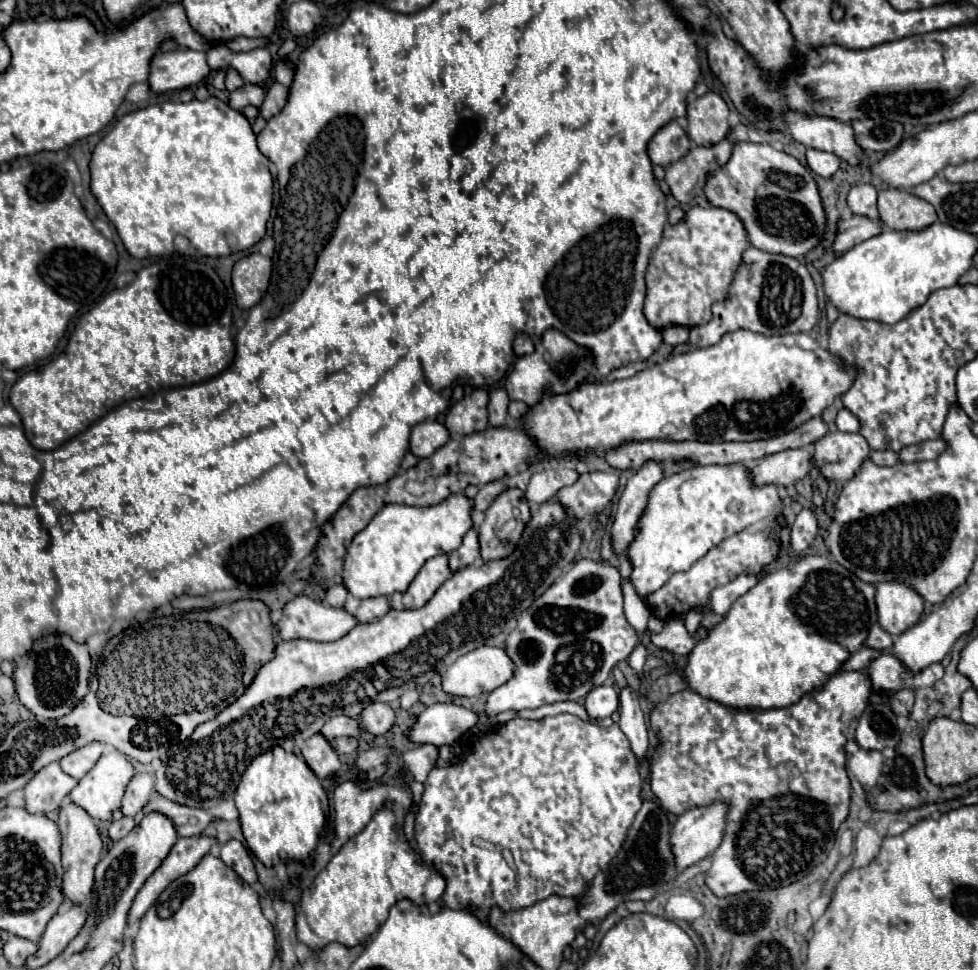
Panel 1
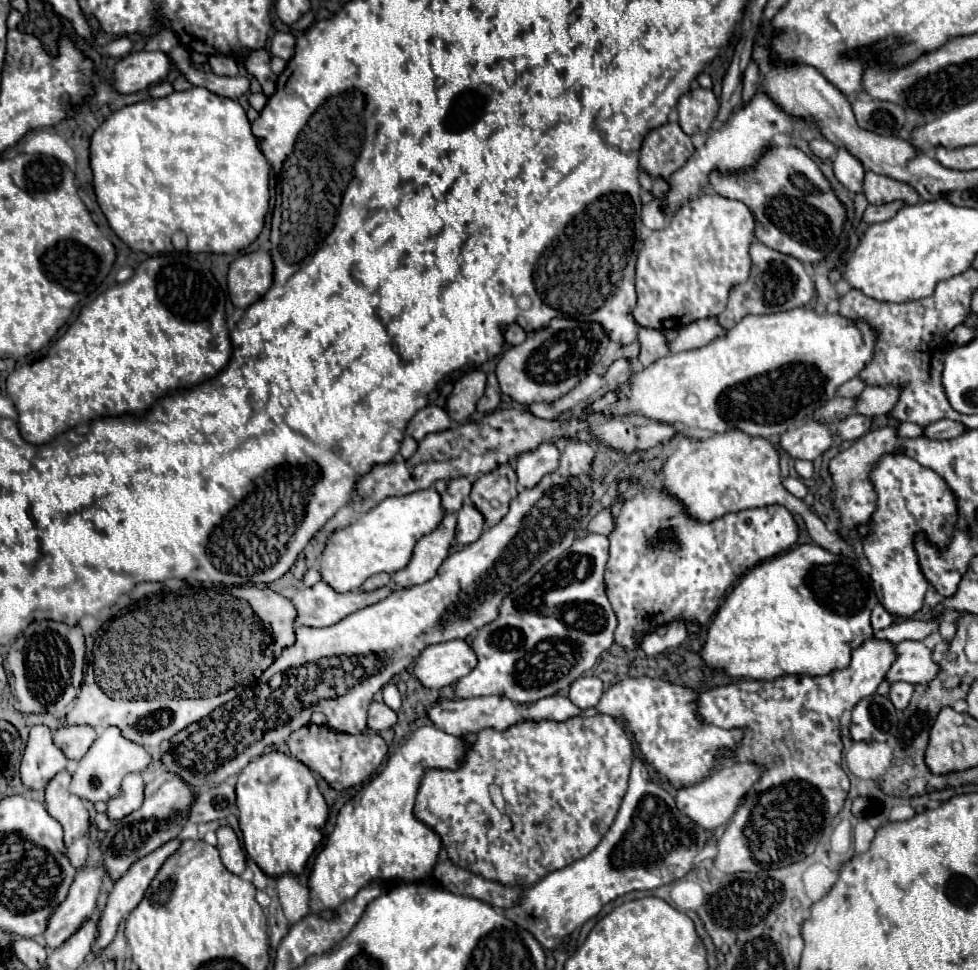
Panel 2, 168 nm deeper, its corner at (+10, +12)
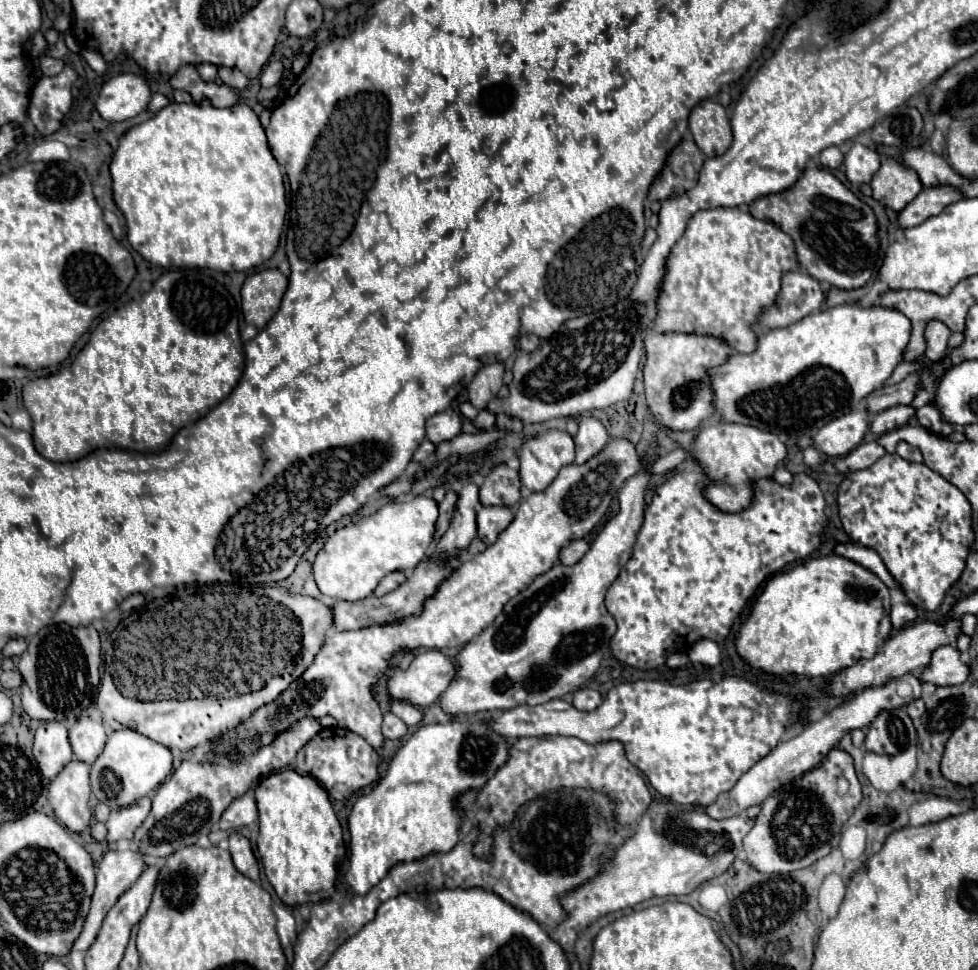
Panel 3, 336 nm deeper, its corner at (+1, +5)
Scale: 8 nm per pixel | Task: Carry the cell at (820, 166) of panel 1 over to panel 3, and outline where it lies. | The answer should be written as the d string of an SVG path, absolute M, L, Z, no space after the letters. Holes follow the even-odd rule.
M827 147L825 151L821 151L821 165L829 167L829 169L837 169L843 163L843 153L839 147Z

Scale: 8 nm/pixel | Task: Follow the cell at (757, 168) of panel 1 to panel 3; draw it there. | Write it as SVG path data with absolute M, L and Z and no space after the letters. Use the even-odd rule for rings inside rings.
M807 167L803 175L781 193L771 193L747 205L757 219L775 223L795 243L797 263L817 281L827 281L839 289L863 287L877 269L877 223L869 205L859 201L827 169Z

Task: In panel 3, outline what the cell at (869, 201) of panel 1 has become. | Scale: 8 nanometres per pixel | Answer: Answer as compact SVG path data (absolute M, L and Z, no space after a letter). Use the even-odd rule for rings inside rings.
M861 143L851 145L845 155L845 175L853 185L871 183L875 171L879 169L879 153L873 147L865 147Z

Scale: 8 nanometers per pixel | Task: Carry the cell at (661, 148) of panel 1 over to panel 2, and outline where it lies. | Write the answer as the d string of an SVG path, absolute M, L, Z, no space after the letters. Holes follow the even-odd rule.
M668 122L652 130L640 150L640 166L652 178L670 178L678 168L682 168L694 154L694 146L688 134L682 132L680 124Z

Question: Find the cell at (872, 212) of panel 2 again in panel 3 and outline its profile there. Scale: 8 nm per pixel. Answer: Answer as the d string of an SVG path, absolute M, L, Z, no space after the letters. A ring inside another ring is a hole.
M953 187L925 189L897 215L899 227L901 229L915 227L915 225L923 223L927 217L939 215L947 205L951 205L959 199L961 199L961 193L957 193Z

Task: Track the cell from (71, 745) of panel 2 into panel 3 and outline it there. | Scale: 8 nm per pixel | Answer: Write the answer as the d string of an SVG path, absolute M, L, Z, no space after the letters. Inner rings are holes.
M79 719L69 729L69 743L73 747L75 759L87 765L93 765L105 747L105 725L91 719Z

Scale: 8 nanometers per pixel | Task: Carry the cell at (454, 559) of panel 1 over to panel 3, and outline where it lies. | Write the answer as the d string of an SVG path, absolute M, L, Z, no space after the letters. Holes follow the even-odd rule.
M481 507L477 511L477 533L485 545L495 543L497 535L513 521L509 507Z

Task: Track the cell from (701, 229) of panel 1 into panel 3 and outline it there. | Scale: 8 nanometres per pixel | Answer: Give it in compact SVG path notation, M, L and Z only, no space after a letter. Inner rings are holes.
M717 207L699 211L691 217L683 237L675 243L671 255L667 257L665 277L655 301L657 315L649 329L657 333L681 331L723 337L731 341L731 347L737 353L751 353L755 349L757 333L749 325L757 323L759 311L775 301L781 285L781 275L797 267L799 265L795 261L795 245L791 243L791 237L779 231L775 223L755 219L749 211L743 211L739 207Z

